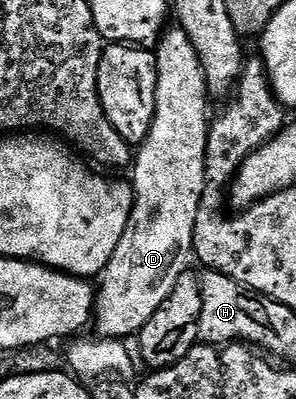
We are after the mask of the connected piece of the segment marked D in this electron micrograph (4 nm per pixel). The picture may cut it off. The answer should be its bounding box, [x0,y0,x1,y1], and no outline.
[95,26,211,340]

